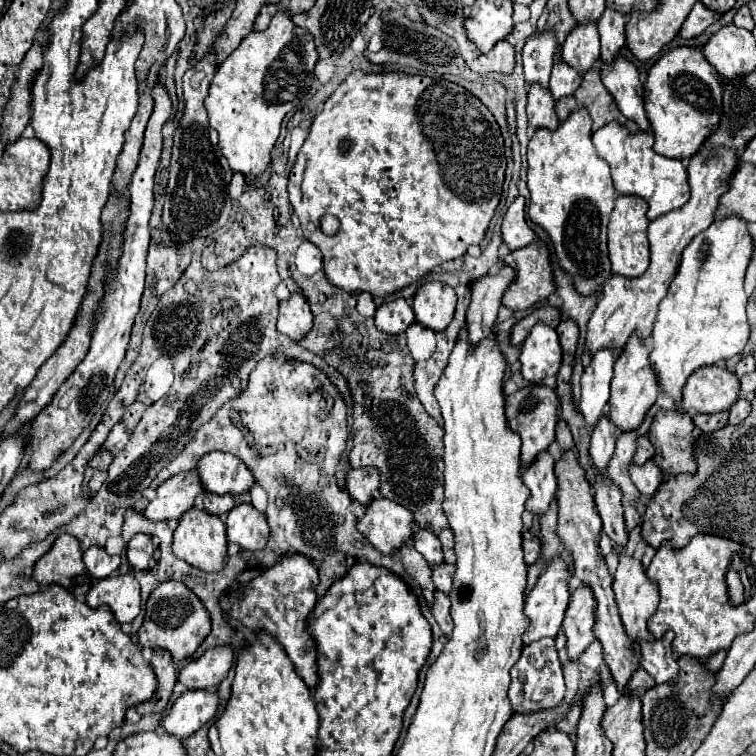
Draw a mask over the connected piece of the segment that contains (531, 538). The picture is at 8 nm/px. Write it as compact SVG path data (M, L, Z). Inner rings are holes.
M523 531L523 551L525 551L525 563L531 565L541 555L541 541L531 531Z

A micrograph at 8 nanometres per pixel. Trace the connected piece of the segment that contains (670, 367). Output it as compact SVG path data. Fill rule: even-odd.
M739 217L715 221L683 249L677 275L665 299L659 303L649 353L659 391L665 391L675 405L681 405L681 391L695 369L727 361L739 355L747 345L749 325L745 315L747 295L743 291L743 277L751 253L753 241L747 223Z

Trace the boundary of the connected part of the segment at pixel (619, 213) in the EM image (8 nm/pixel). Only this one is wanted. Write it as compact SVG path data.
M623 197L615 199L615 209L609 221L609 259L615 275L623 277L639 277L645 273L649 265L649 241L647 241L647 203L641 197Z

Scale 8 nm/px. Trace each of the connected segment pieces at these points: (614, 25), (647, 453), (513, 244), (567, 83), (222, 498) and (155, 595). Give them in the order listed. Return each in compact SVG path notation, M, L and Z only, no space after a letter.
M605 9L603 17L599 19L599 37L601 37L601 61L613 63L613 59L619 55L619 49L625 45L623 37L623 25L627 23L627 17L621 13L615 13L613 9Z
M639 437L639 445L637 445L637 453L635 453L635 465L643 465L645 461L653 459L655 455L655 447L651 445L649 437Z
M521 195L509 205L509 209L503 217L501 237L503 237L503 243L511 251L529 245L535 239L535 233L531 231L531 227L527 225L527 219L525 219L525 199Z
M565 63L553 65L549 91L551 91L551 95L553 95L555 101L559 101L561 97L569 97L571 93L575 93L579 85L581 85L581 75L575 73L575 69L571 69Z
M207 493L203 499L203 507L207 513L211 515L225 515L229 509L233 509L233 497L231 495L215 495L215 493Z
M165 581L155 587L155 591L147 599L145 621L139 629L139 645L149 649L167 649L175 661L191 657L197 647L203 643L211 629L209 613L203 607L201 599L183 583Z

